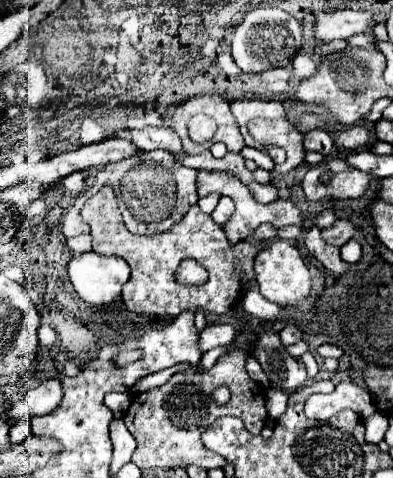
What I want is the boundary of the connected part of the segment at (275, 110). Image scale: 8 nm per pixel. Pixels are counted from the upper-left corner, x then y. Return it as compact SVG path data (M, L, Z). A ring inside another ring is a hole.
M236 99L232 101L232 113L240 125L242 137L248 147L260 147L248 133L246 123L254 117L284 117L284 105L280 101L262 101L262 99Z

